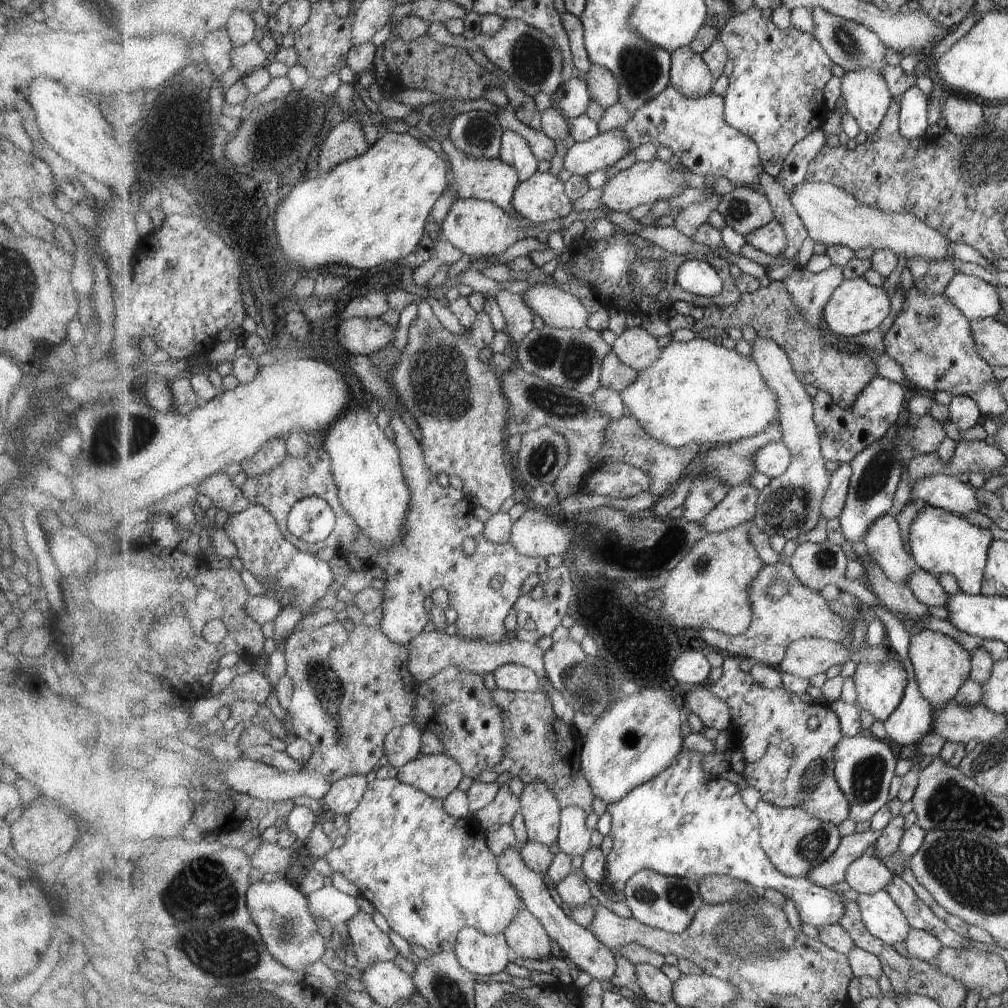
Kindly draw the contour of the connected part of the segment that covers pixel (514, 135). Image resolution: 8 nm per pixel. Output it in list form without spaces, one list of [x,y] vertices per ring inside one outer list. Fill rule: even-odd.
[[[504,131],[499,157],[517,169],[520,174],[520,182],[529,180],[539,168],[539,159],[532,151],[532,145],[525,140],[524,136],[515,131]]]

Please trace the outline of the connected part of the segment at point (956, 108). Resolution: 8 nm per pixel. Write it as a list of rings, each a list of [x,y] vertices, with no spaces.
[[[949,94],[944,102],[943,116],[947,129],[957,136],[969,136],[983,129],[985,124],[985,108],[981,104],[971,102],[970,98],[961,99]]]

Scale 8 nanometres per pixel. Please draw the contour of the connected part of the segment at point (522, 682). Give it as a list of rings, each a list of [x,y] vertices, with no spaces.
[[[508,664],[493,672],[497,689],[513,692],[535,692],[542,688],[540,676],[531,668],[520,664]]]

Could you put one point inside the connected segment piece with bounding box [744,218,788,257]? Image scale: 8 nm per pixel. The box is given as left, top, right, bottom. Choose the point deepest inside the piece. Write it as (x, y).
(772, 239)

